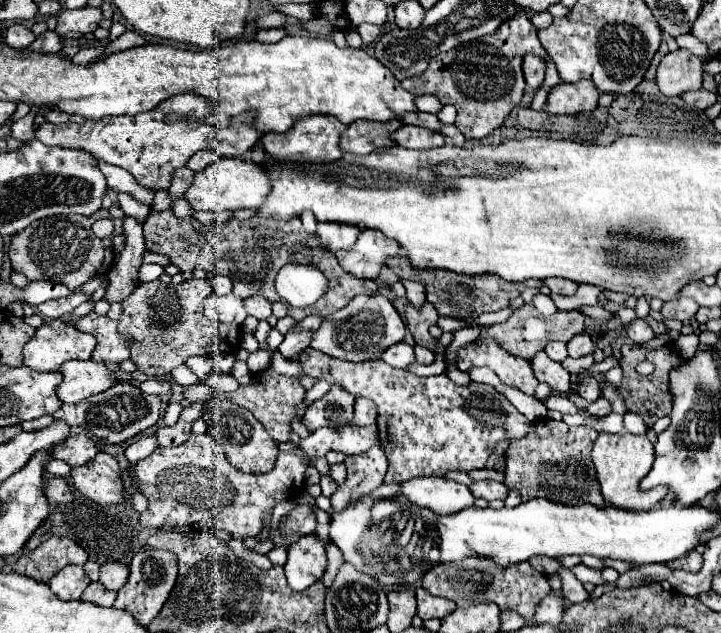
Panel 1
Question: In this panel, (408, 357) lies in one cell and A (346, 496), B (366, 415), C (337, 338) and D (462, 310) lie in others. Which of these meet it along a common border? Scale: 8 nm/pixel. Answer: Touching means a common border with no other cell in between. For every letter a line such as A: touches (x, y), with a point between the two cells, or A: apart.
A: apart
B: apart
C: touches (390, 346)
D: apart

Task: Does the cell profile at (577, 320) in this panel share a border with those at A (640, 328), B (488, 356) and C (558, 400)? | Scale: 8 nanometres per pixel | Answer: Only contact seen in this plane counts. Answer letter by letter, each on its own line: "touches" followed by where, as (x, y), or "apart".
A: apart
B: touches (502, 348)
C: apart

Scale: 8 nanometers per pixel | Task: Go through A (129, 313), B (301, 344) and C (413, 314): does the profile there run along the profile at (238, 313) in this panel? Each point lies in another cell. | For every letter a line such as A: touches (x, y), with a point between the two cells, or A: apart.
A: touches (203, 310)
B: apart
C: apart

